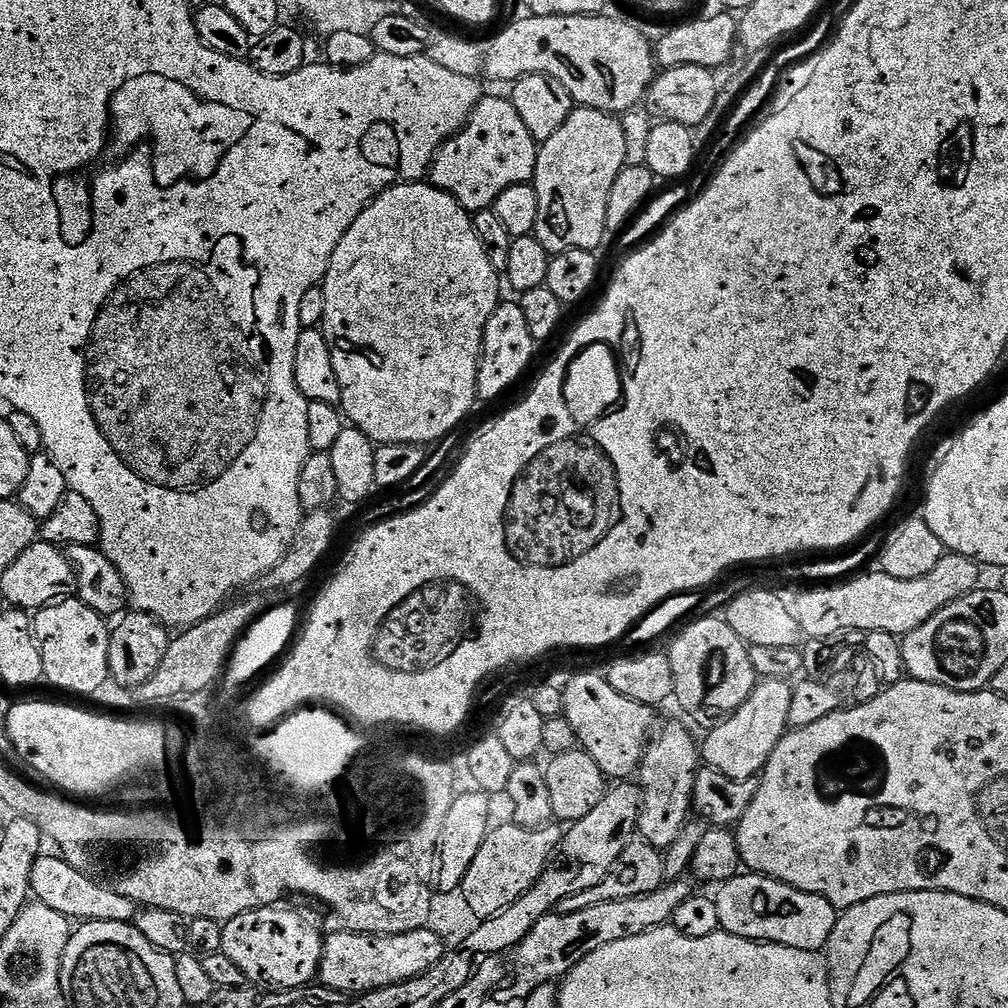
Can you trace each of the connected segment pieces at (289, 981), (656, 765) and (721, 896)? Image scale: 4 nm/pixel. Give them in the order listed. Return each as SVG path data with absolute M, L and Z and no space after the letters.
M265 906L238 914L222 927L220 951L246 974L248 984L264 990L304 988L317 979L324 936L308 920L285 906Z
M668 724L657 731L644 746L644 757L638 769L640 790L640 813L638 814L639 839L650 846L667 850L684 832L688 811L694 808L692 791L696 774L702 767L702 752L695 740L680 724Z
M741 874L725 884L719 885L714 899L718 906L718 918L723 931L747 940L762 940L766 944L784 944L788 948L810 950L823 953L828 947L830 934L834 934L838 910L826 898L818 894L799 892L794 886L783 884L780 880L772 880L769 876L759 874Z

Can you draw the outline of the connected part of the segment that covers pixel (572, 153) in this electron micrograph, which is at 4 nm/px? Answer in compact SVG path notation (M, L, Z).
M583 106L573 107L572 113L566 118L566 122L562 122L562 126L558 126L558 130L554 130L554 134L546 141L539 145L536 153L536 174L534 183L536 185L536 193L538 194L538 222L536 223L536 231L534 233L537 240L542 242L542 246L550 254L557 252L565 252L566 250L586 250L587 252L596 252L599 244L606 239L606 206L610 202L610 186L614 186L614 178L618 178L618 174L628 164L626 158L626 134L622 132L622 126L619 119L613 113L603 112L597 108L586 108Z

